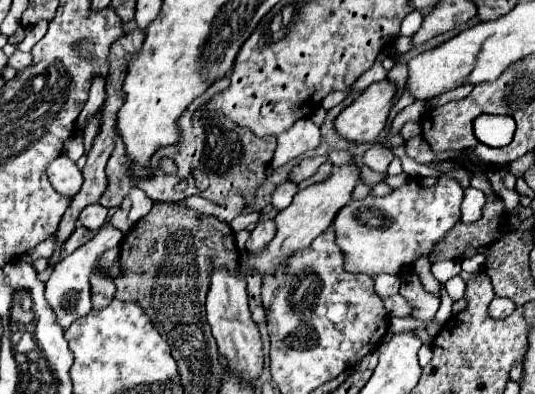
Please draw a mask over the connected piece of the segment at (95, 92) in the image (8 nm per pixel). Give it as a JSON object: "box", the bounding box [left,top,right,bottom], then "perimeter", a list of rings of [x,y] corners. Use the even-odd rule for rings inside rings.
{"box":[78,75,106,129],"perimeter":[[[100,75],[100,77],[94,77],[94,81],[92,81],[92,87],[90,87],[90,97],[88,97],[88,103],[86,103],[86,107],[84,107],[84,111],[80,113],[80,117],[78,117],[78,125],[80,125],[80,129],[84,129],[86,127],[86,121],[102,107],[102,103],[104,103],[104,99],[106,99],[106,93],[104,93],[104,85],[106,85],[106,79]]]}

